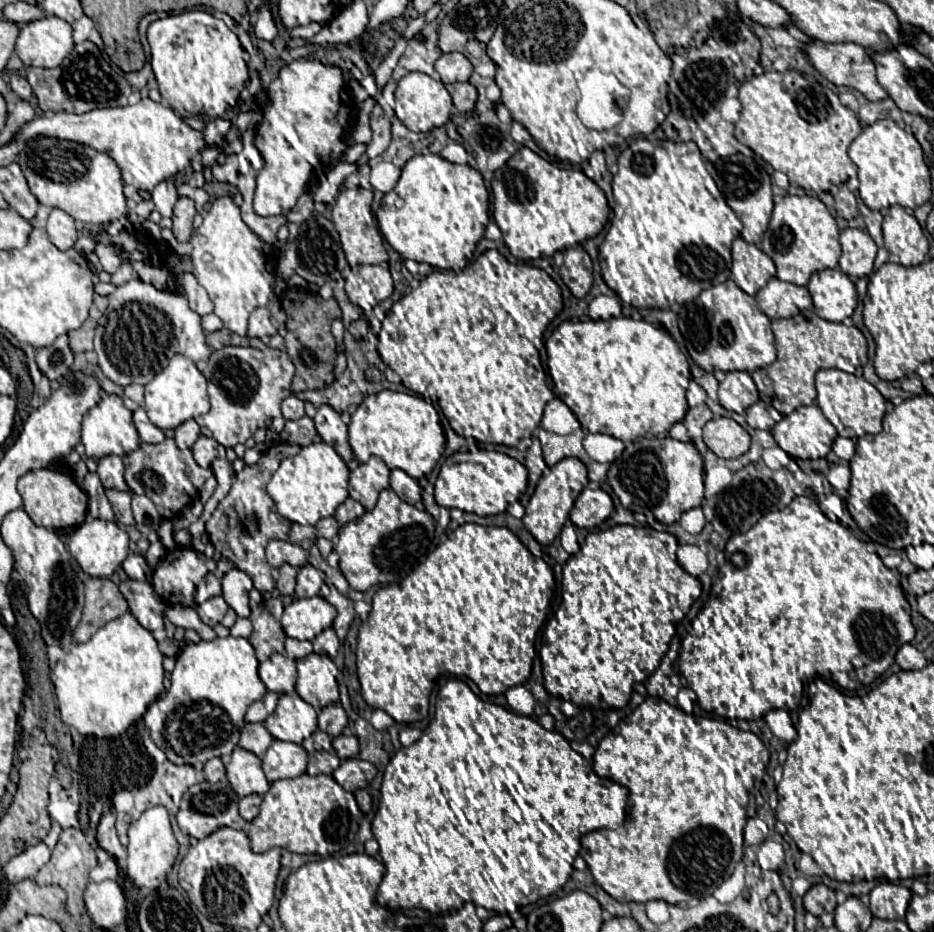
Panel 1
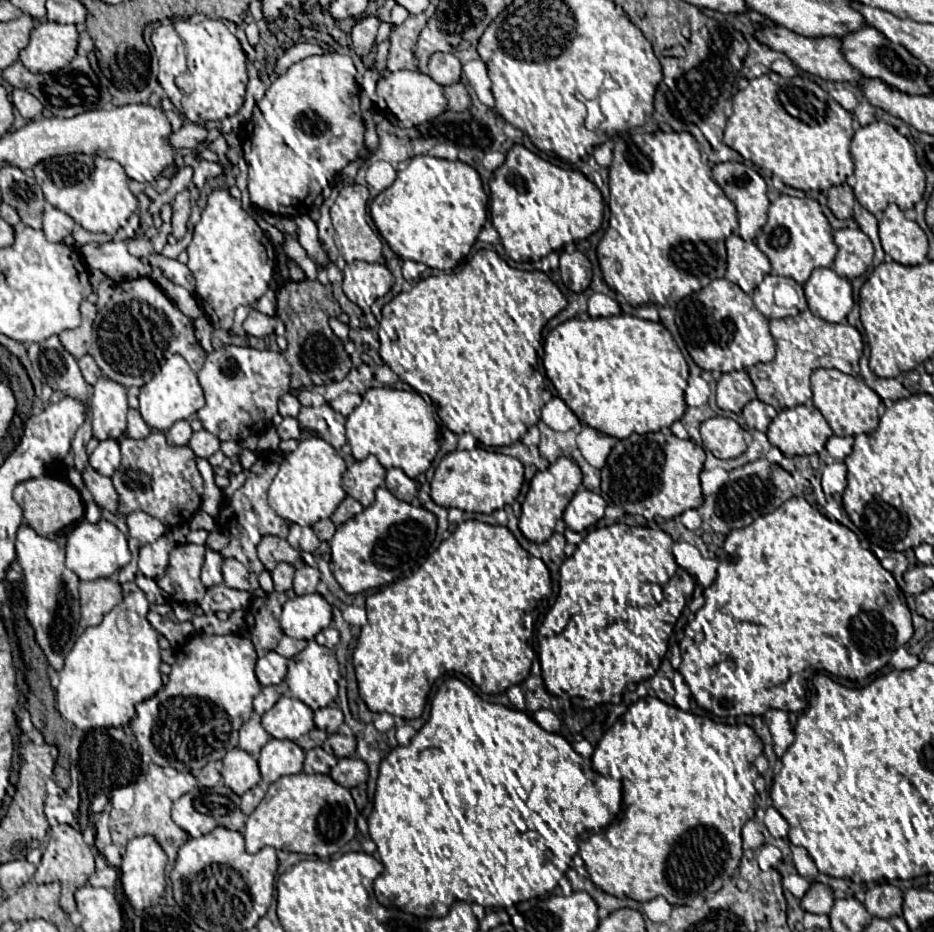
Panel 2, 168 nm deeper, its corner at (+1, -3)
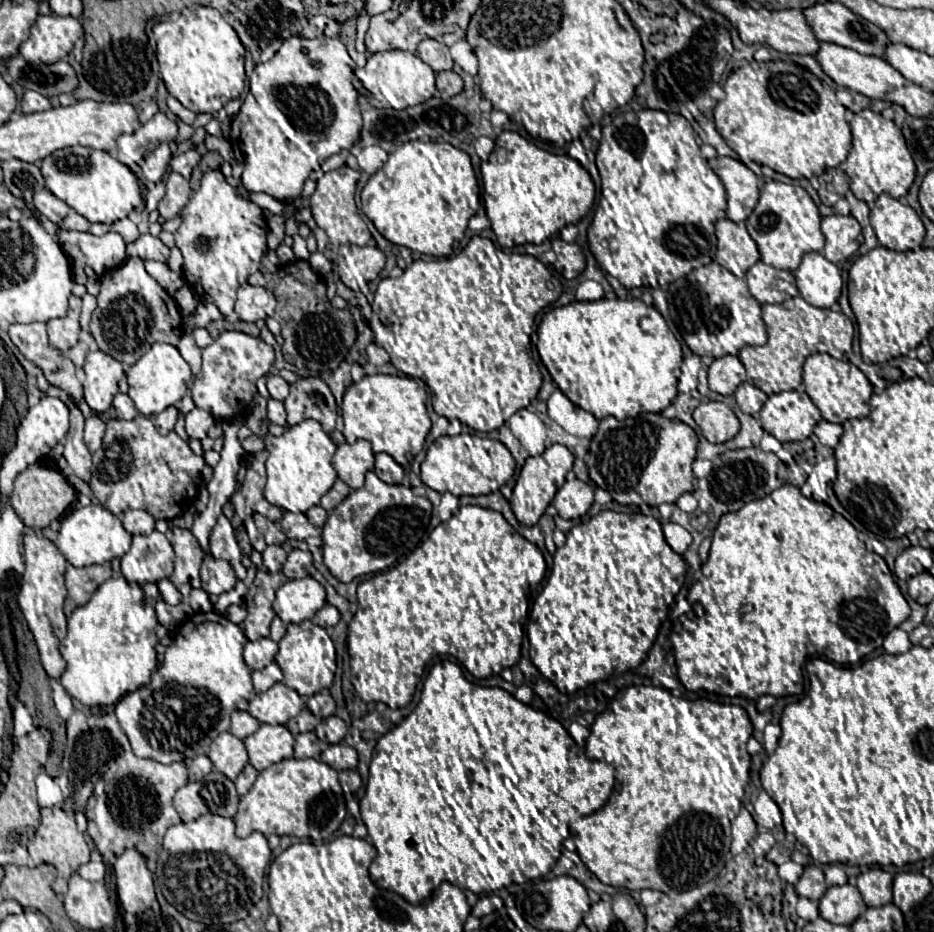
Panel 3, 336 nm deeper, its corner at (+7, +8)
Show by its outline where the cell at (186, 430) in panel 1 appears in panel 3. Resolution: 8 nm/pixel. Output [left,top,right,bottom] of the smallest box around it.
[154,406,178,434]

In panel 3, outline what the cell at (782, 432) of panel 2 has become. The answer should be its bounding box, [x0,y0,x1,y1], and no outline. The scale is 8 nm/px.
[760,390,822,442]

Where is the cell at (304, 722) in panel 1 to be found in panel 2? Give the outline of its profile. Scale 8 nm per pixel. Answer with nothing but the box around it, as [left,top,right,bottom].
[262,697,314,741]

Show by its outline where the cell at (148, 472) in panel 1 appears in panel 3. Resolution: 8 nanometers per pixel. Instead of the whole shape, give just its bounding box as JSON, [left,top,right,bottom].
[90,416,206,520]

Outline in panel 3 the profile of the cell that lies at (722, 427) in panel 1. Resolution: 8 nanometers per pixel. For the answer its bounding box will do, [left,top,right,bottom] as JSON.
[694,402,740,444]

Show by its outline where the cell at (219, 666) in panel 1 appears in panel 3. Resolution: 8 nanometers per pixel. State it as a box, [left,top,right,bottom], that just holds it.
[116,612,254,764]

